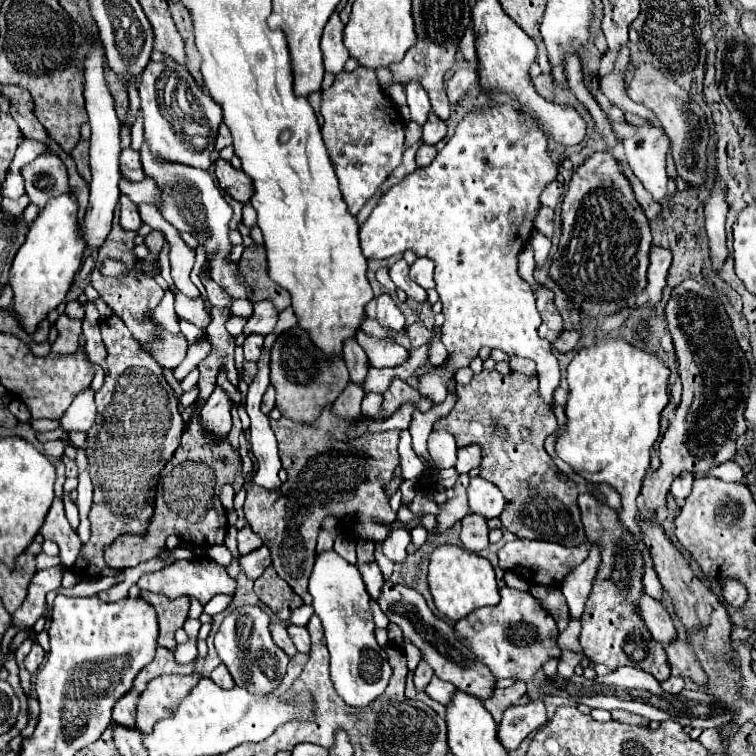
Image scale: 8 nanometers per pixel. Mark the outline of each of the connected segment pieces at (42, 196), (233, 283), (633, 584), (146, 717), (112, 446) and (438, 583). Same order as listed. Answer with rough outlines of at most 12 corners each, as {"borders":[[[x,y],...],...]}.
{"borders":[[[42,153],[20,169],[26,195],[40,209],[68,193],[64,163]],[[156,161],[162,217],[198,239],[210,277],[250,299],[232,253],[232,207],[208,171]],[[590,493],[580,499],[590,543],[602,549],[578,637],[610,671],[670,677],[634,603],[642,549]],[[160,675],[138,699],[146,735],[174,713],[198,675]],[[118,315],[86,441],[92,535],[74,569],[146,531],[184,431],[162,367]],[[452,545],[430,555],[436,609],[460,621],[500,601],[490,561]]]}

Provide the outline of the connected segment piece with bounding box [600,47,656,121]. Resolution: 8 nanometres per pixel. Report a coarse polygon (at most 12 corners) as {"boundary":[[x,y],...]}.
{"boundary":[[623,47],[612,73],[600,77],[600,89],[624,113],[656,119],[654,111],[626,95],[624,79],[630,49]]}

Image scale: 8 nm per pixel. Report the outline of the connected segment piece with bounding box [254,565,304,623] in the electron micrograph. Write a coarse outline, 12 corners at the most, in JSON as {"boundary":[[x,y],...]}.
{"boundary":[[272,565],[254,581],[260,601],[284,623],[304,601]]}

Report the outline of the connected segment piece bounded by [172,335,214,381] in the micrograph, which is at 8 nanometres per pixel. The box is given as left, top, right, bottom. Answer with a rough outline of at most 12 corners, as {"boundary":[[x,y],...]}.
{"boundary":[[204,335],[188,345],[186,359],[172,371],[182,381],[214,351]]}

